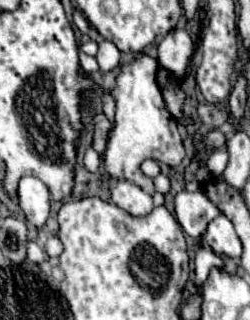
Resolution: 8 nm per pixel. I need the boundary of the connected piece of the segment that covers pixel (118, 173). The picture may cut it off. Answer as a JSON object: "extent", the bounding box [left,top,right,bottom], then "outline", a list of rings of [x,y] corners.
{"extent":[103,54,185,194],"outline":[[[141,54],[131,64],[121,66],[117,82],[115,82],[115,122],[107,136],[107,150],[103,154],[103,168],[109,178],[129,180],[141,186],[147,194],[155,194],[153,180],[141,172],[141,162],[147,158],[155,158],[169,166],[181,164],[185,158],[185,148],[181,144],[181,136],[177,130],[177,120],[165,108],[161,90],[157,86],[157,62]]]}

